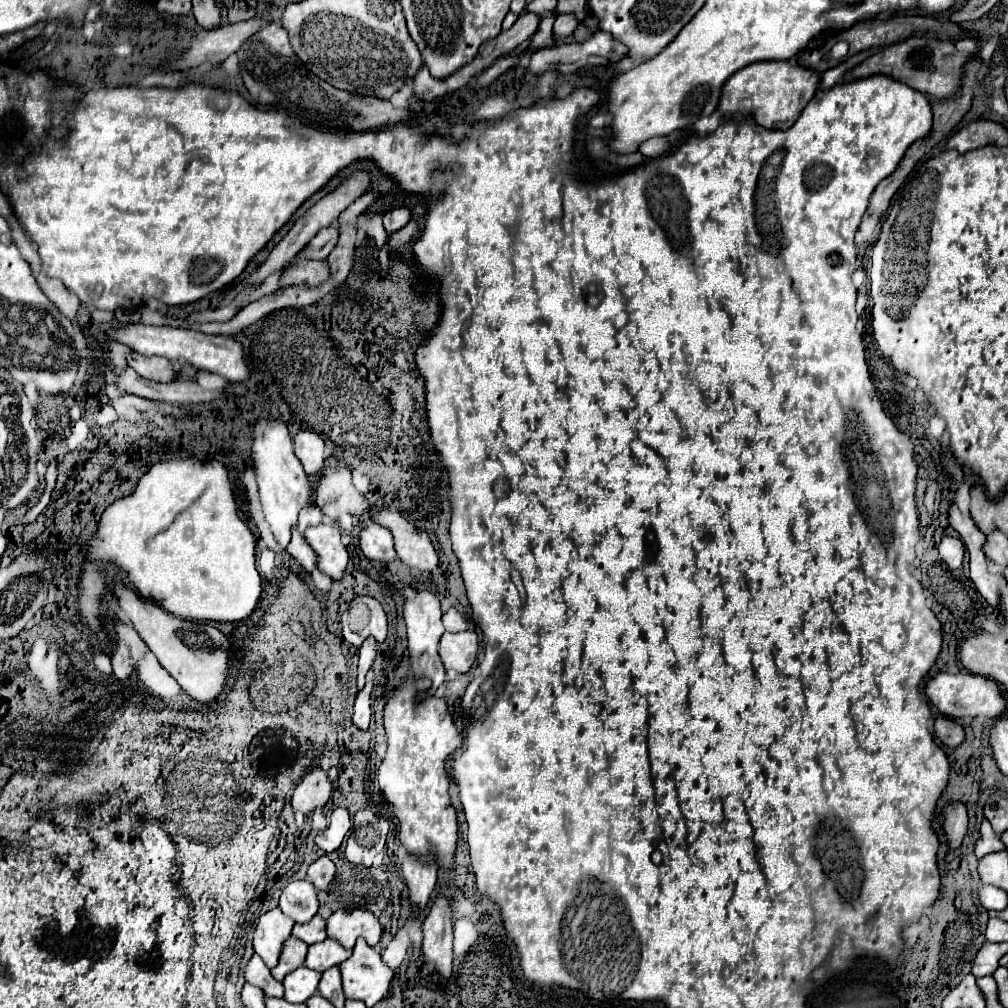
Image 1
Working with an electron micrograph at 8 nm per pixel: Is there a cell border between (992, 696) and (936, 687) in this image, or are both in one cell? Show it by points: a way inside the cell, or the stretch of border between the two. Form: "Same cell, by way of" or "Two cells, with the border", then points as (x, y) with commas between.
Same cell, by way of (966, 678)

